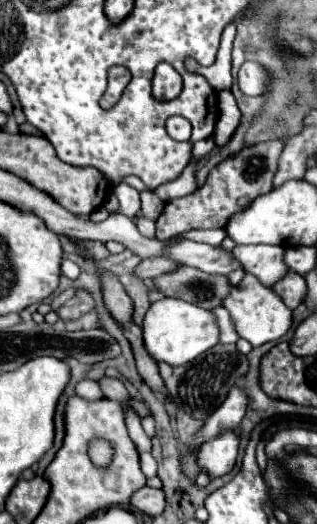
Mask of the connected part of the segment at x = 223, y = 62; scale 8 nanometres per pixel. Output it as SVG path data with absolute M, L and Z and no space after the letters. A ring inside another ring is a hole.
M234 22L227 25L222 33L218 56L216 62L208 68L201 67L193 58L186 58L185 67L189 72L202 74L208 84L216 90L230 90L232 86L232 48L236 35L236 26Z

